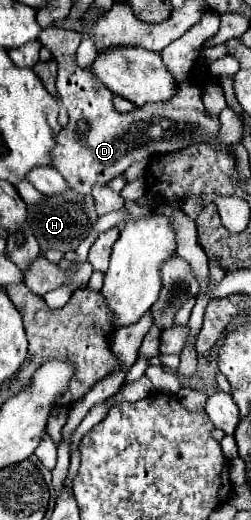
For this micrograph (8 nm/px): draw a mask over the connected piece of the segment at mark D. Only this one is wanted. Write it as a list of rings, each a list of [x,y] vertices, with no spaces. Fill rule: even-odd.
[[[46,27],[40,31],[38,41],[52,53],[58,63],[56,89],[62,105],[68,111],[68,125],[58,133],[56,147],[50,153],[50,165],[60,171],[70,189],[78,193],[90,193],[94,183],[108,183],[116,175],[124,173],[136,159],[152,157],[158,153],[178,151],[194,143],[218,145],[218,117],[210,117],[204,111],[202,91],[192,83],[184,83],[172,101],[148,103],[136,107],[130,113],[118,113],[112,105],[112,93],[104,85],[92,79],[88,69],[78,67],[76,47],[80,35],[62,27]]]

